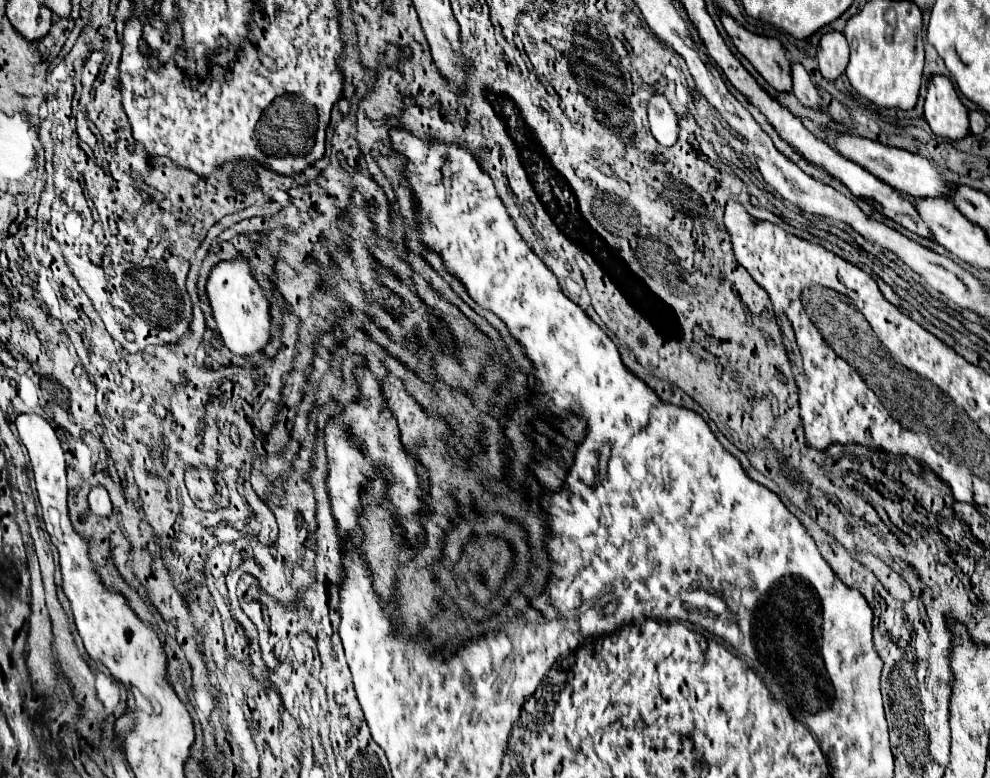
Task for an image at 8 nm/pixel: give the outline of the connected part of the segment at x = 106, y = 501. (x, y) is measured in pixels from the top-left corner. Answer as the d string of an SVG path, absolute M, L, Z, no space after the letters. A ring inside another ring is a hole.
M96 486L90 490L88 494L88 504L92 514L100 516L100 518L110 518L112 516L112 500L108 496L108 490L102 486Z

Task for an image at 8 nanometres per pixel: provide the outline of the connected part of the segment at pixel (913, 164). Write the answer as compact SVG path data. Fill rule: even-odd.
M830 122L828 126L822 128L824 132L824 140L838 150L838 154L842 154L844 158L860 164L864 170L868 170L870 174L874 174L876 178L888 182L890 186L894 186L900 192L906 192L914 198L938 198L938 196L946 196L948 194L948 182L944 182L940 178L940 174L934 170L934 166L920 154L912 154L908 150L902 148L894 148L894 146L884 146L876 140L864 138L864 136L856 136L850 130L846 130L842 126L842 130L838 130L838 122Z

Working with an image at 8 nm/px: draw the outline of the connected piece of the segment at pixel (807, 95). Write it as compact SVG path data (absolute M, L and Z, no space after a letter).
M792 62L792 92L804 106L818 106L820 96L800 62Z

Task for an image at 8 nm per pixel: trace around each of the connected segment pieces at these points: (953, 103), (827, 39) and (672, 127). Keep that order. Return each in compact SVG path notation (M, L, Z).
M932 76L928 82L924 118L936 136L960 140L968 134L968 110L946 76Z
M828 32L822 36L818 44L818 64L820 74L826 80L836 80L840 74L844 74L848 64L848 42L842 32Z
M652 96L648 100L648 120L654 138L662 146L672 146L678 138L678 118L664 96Z

